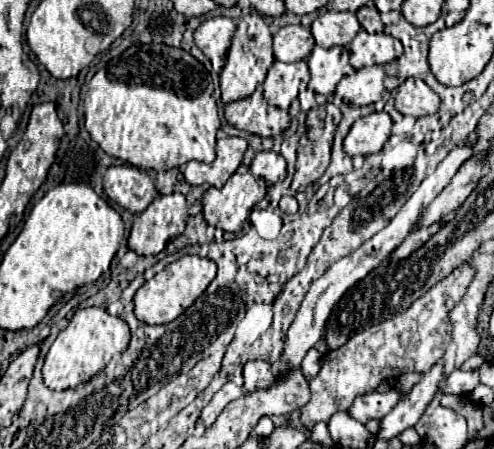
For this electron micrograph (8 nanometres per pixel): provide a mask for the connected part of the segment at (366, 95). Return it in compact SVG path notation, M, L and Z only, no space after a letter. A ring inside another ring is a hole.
M374 64L356 70L352 76L340 80L334 96L350 106L368 106L382 98L384 94L384 68Z

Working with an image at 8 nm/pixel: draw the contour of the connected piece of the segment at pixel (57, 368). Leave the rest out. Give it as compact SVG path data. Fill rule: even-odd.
M82 308L76 310L76 314L70 318L68 326L58 334L54 344L50 346L44 368L42 368L42 378L44 384L50 390L66 390L66 388L76 388L78 384L90 380L98 372L106 368L110 358L116 352L122 352L128 346L130 338L130 328L128 324L118 318L110 316L102 308Z

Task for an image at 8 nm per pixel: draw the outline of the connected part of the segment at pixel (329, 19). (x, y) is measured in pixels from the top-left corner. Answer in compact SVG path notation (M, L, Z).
M324 12L312 22L312 36L318 46L346 46L358 34L360 24L352 12Z

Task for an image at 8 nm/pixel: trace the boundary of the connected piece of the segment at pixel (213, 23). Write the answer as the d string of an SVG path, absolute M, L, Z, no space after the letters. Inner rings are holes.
M218 16L218 18L204 20L194 32L196 46L212 62L216 72L220 72L226 62L226 52L228 52L234 30L236 30L236 24L230 18Z

